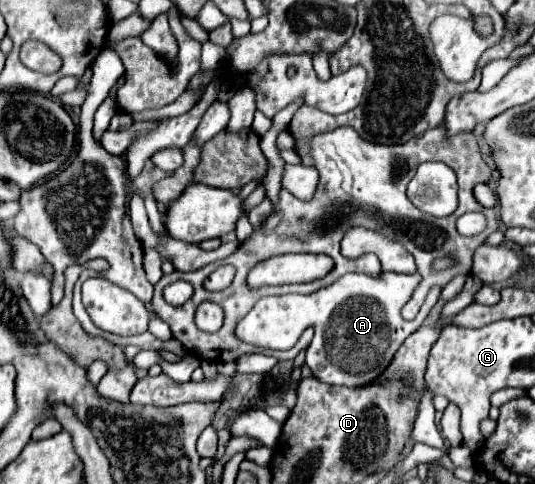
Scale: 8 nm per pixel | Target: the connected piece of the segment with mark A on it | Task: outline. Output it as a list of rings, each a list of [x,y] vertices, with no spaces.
[[[347,273],[333,285],[311,295],[281,295],[263,297],[237,325],[237,337],[245,343],[267,349],[291,349],[299,335],[313,325],[315,337],[307,349],[305,363],[313,377],[329,385],[367,387],[391,363],[403,341],[415,333],[439,295],[427,295],[419,311],[419,319],[405,321],[401,317],[403,305],[411,299],[421,283],[419,273],[381,273],[379,279],[361,273]]]

